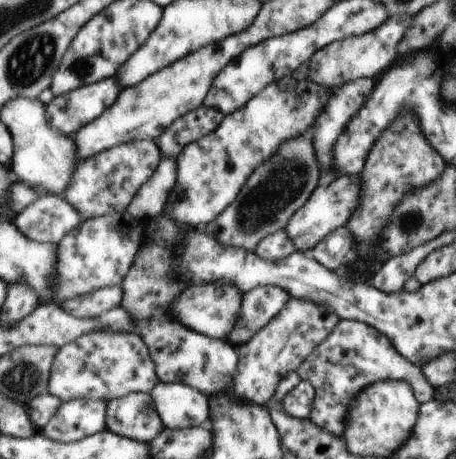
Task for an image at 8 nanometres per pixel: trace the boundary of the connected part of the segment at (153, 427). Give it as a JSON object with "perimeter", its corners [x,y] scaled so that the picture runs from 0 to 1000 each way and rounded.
{"perimeter":[[[292,856],[237,876],[232,935],[296,961],[336,961],[360,926],[331,858]]]}

